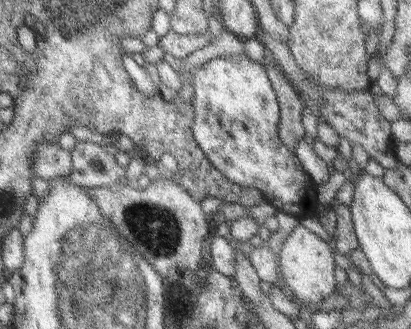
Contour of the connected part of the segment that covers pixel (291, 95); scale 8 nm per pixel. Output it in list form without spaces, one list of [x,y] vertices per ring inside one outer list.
[[[264,63],[264,72],[279,108],[277,125],[279,140],[292,152],[295,143],[305,134],[301,125],[301,104],[303,102],[279,68],[273,64]]]

